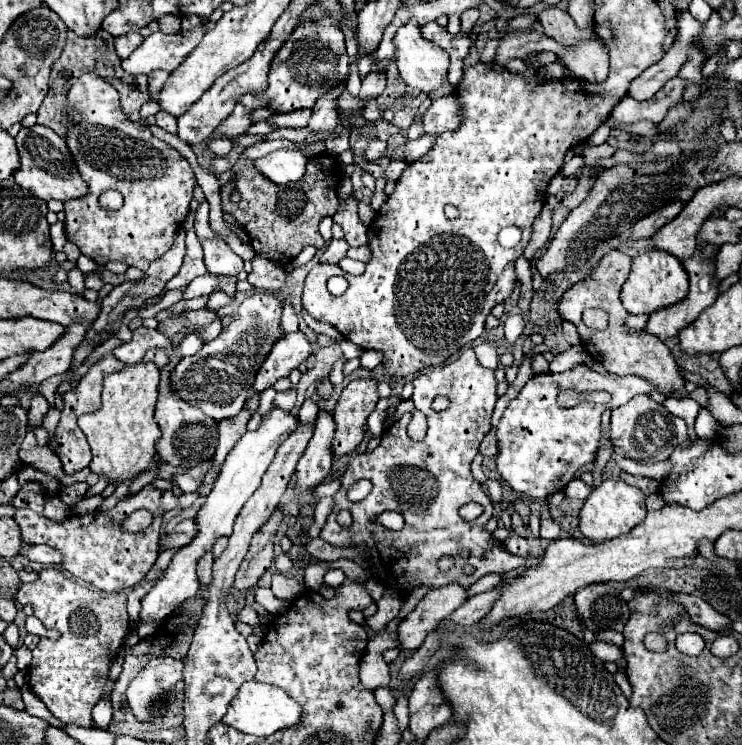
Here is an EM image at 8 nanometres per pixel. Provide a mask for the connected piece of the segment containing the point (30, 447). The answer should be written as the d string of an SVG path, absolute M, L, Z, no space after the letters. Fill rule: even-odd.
M26 434L19 451L19 458L25 465L33 465L37 469L58 479L62 486L70 486L76 481L67 477L62 469L58 456L48 445L40 446L34 436Z

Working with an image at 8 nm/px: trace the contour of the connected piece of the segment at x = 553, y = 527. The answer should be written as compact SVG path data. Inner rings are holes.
M542 520L540 538L544 538L544 540L558 540L560 538L560 526L554 520Z

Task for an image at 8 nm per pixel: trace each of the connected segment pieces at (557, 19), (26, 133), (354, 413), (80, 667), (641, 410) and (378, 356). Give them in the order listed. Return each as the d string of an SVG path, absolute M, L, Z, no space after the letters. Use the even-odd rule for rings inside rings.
M542 10L536 18L542 24L544 34L554 38L556 42L560 42L564 46L574 44L574 40L592 40L592 38L596 38L594 28L578 30L574 20L568 14L564 14L562 10Z
M32 126L32 128L22 128L16 136L16 146L20 154L20 170L14 172L14 182L20 188L26 188L30 194L42 200L72 200L80 198L86 194L86 182L80 178L74 158L70 156L70 150L66 146L66 140L58 136L54 130L46 126Z
M356 378L348 382L332 412L336 432L332 440L332 456L342 458L356 450L364 438L364 424L376 408L378 392L374 378Z
M48 568L42 570L34 582L22 584L16 600L22 606L30 604L34 608L34 616L40 618L44 628L50 632L40 638L34 648L34 658L26 670L30 678L28 688L62 724L90 728L92 708L112 688L112 680L108 676L110 664L130 632L126 592L104 594L94 588L80 586L56 568ZM96 672L102 674L104 680L92 684L92 674Z
M638 394L630 402L626 402L624 406L620 406L612 412L610 436L614 440L614 446L620 446L626 450L626 456L642 460L642 462L666 460L676 446L680 446L682 442L688 440L686 422L682 418L666 412L666 408L658 402L654 402L648 394Z
M364 350L364 354L360 356L360 362L362 362L362 368L374 370L382 362L382 352L380 350Z

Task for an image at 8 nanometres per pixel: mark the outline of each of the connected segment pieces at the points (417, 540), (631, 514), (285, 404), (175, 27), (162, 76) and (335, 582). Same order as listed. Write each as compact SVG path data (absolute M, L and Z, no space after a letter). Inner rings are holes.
M466 348L458 360L416 376L412 384L414 408L420 410L428 420L426 438L422 442L414 442L406 434L406 426L412 418L412 412L406 412L400 420L392 422L384 430L378 448L374 448L370 454L354 456L348 462L344 476L340 478L342 488L334 494L334 508L320 532L320 538L334 546L356 544L368 548L374 566L372 570L376 572L378 580L386 588L392 588L400 594L410 594L412 588L420 584L438 588L452 580L468 588L488 572L508 574L514 568L524 566L524 558L508 554L504 546L498 550L494 538L484 532L484 524L492 516L492 500L484 494L482 486L472 478L470 472L470 464L478 454L478 446L492 428L490 418L498 400L494 370L484 368L478 362L474 350ZM436 396L448 396L450 408L436 412L432 408ZM360 478L368 478L374 488L364 500L348 502L346 492ZM468 502L478 502L484 508L482 516L474 522L464 522L458 516L458 508ZM340 510L348 510L352 514L350 528L344 528L336 522ZM386 510L394 510L404 516L406 526L400 532L388 530L376 522L376 516ZM460 548L468 548L470 556L460 558ZM442 556L452 556L456 560L456 564L446 572L438 568L438 560ZM466 566L474 566L474 574L466 574Z
M608 476L590 492L580 508L580 530L596 544L630 532L634 524L642 522L642 516L646 516L646 494L632 484L626 484L620 476Z
M290 388L286 392L278 392L274 398L274 406L282 408L282 410L292 410L296 402L296 388Z
M166 14L166 16L160 16L156 22L160 26L160 32L164 32L164 34L180 32L180 18L174 18L174 16Z
M156 70L156 72L148 74L148 88L150 88L150 96L152 98L156 98L162 92L166 80L168 80L168 74L162 72L162 70Z
M332 568L332 570L328 570L326 576L324 576L324 584L326 584L326 586L332 586L332 588L338 588L338 586L344 582L344 578L346 578L344 570Z

